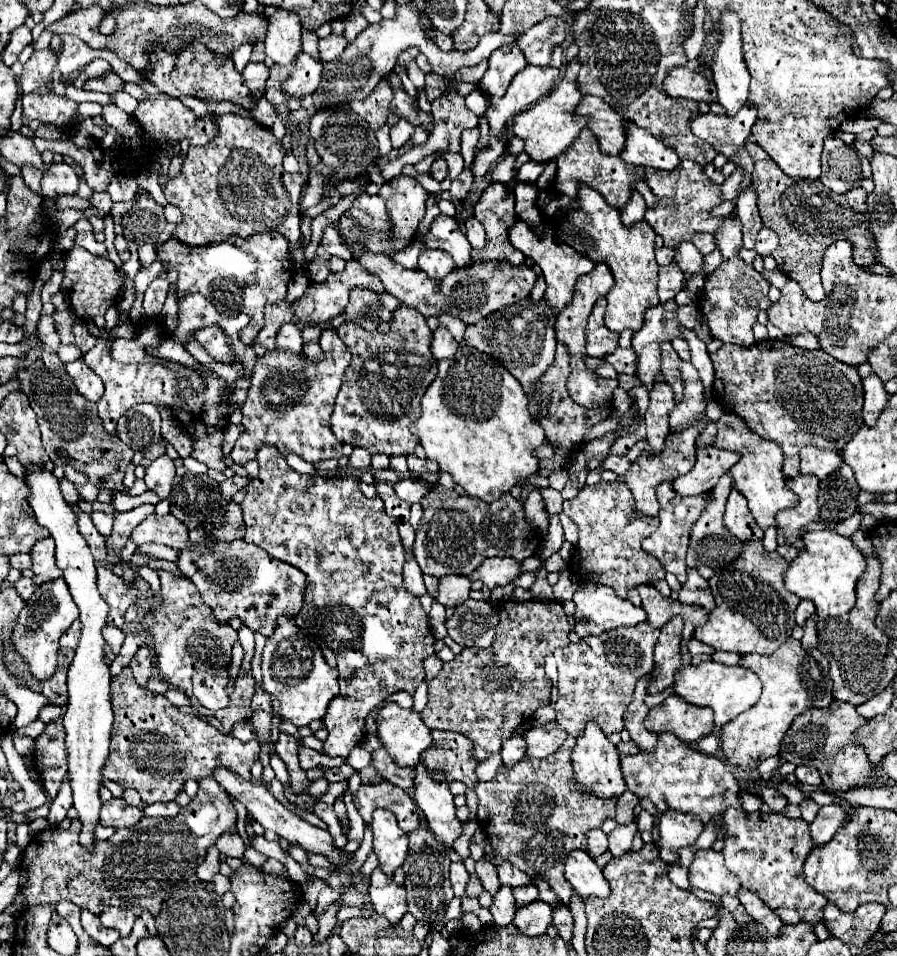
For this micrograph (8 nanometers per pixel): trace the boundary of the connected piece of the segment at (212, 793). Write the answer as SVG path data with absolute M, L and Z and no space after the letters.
M202 778L198 794L180 812L184 824L170 824L170 818L148 818L132 828L116 830L108 840L94 842L92 852L80 846L80 820L74 820L68 830L50 826L32 836L30 846L20 860L20 888L28 898L28 906L58 904L60 900L74 902L100 916L106 906L118 908L148 908L156 916L164 896L180 882L194 876L194 870L204 860L208 846L230 828L236 826L236 810L230 796L212 778Z

